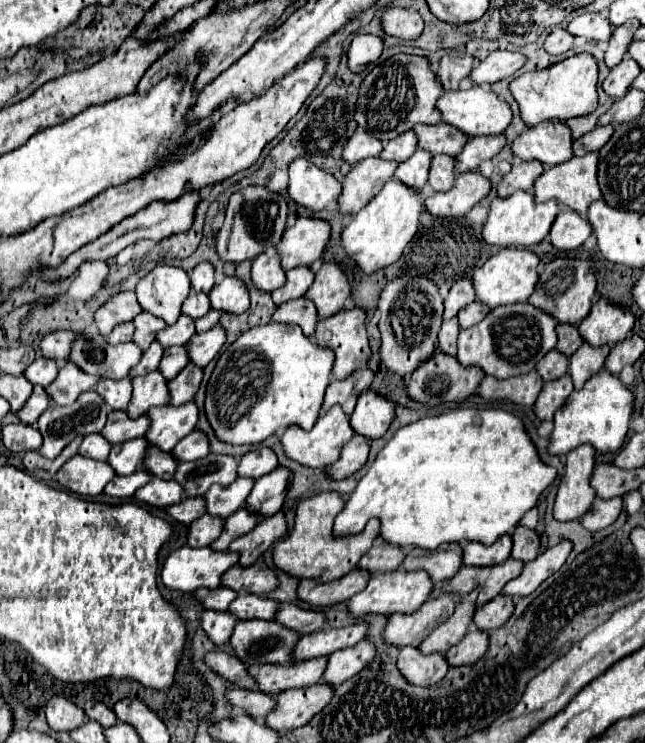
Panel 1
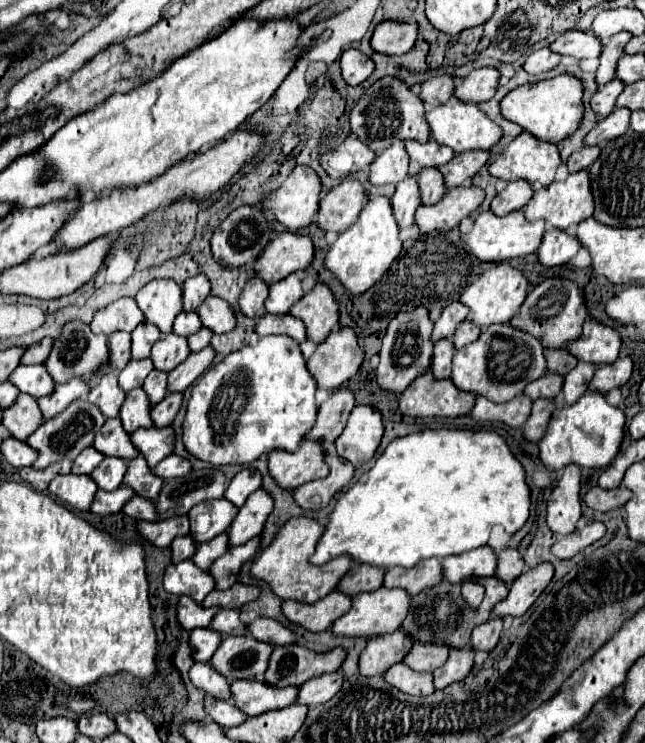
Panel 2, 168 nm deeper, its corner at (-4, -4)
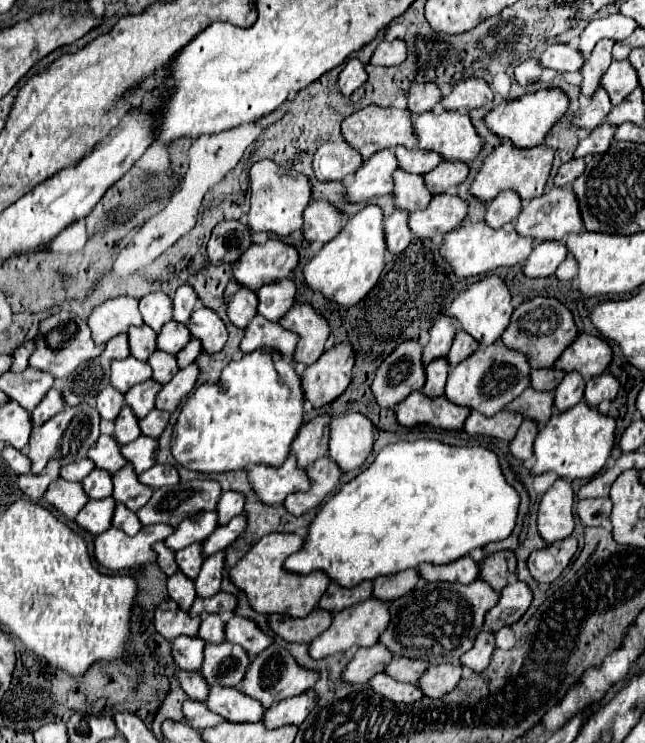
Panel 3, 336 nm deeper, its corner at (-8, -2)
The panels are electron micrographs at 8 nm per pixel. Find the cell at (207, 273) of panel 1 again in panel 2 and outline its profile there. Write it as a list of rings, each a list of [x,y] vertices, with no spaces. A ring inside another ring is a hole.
[[[197,274],[183,284],[183,310],[197,310],[211,294],[211,282],[205,274]]]

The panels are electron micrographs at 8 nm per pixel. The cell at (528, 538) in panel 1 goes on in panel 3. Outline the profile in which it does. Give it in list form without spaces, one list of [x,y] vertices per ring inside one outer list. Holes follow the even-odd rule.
[[[509,550],[489,554],[481,562],[477,578],[487,582],[495,592],[501,592],[501,588],[505,588],[505,584],[507,584],[507,578],[511,574],[515,574],[515,564],[517,564],[515,554]]]

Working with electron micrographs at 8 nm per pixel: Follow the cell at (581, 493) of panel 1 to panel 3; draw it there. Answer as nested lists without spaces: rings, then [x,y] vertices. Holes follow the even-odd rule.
[[[567,480],[555,484],[543,494],[537,510],[537,530],[545,544],[559,542],[573,532],[573,486]]]

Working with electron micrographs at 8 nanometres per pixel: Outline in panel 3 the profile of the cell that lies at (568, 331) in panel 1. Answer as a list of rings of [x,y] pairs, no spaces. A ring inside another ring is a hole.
[[[543,368],[543,370],[531,370],[529,380],[533,390],[553,390],[563,380],[565,372],[557,372],[555,368]]]

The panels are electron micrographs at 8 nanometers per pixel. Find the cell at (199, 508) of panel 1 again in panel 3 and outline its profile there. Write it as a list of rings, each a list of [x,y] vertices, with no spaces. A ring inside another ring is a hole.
[[[167,524],[143,526],[135,536],[125,536],[117,528],[109,528],[95,538],[95,560],[99,566],[119,572],[125,568],[135,568],[147,562],[155,562],[153,544],[171,536],[173,528]]]

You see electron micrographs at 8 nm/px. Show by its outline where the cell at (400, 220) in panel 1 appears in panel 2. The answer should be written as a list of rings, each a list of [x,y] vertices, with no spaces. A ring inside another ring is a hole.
[[[377,196],[365,204],[357,222],[349,230],[339,234],[337,242],[325,256],[325,266],[343,282],[343,286],[351,294],[363,294],[389,270],[401,250],[403,240],[399,238],[399,224],[393,214],[391,198]]]

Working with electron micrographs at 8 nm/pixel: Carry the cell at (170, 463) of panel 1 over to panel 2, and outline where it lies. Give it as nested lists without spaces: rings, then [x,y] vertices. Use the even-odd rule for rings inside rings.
[[[143,456],[129,460],[129,470],[125,474],[125,486],[131,486],[135,494],[141,494],[143,498],[157,498],[163,482],[165,482],[163,478],[151,472]]]

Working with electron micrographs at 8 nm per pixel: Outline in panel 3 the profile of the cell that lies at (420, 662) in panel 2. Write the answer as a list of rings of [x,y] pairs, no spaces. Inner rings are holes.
[[[393,658],[385,666],[383,672],[397,682],[417,682],[417,676],[421,676],[421,672],[425,672],[425,668],[427,668],[427,662],[423,662],[423,660]]]

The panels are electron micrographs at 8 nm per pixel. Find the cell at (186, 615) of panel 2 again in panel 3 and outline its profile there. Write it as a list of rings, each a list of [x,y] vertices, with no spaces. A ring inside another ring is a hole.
[[[165,600],[155,608],[153,626],[165,638],[173,640],[177,636],[195,636],[201,618],[191,618],[187,612],[181,612],[173,600]]]

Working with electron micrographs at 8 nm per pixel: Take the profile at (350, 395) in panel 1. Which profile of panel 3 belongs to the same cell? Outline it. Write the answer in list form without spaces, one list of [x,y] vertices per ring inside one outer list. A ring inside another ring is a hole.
[[[317,416],[309,424],[301,426],[291,444],[291,454],[297,458],[297,468],[307,468],[313,460],[327,454],[329,442],[329,416]]]

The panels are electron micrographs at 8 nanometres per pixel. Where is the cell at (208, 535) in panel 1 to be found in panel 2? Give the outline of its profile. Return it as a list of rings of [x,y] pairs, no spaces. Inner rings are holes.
[[[191,534],[187,536],[177,536],[173,542],[171,542],[171,550],[173,550],[173,562],[181,562],[185,558],[191,558],[197,550],[197,542],[193,540]]]

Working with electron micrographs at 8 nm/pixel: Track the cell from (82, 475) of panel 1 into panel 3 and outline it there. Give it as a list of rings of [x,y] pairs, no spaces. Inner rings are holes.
[[[59,478],[45,490],[45,500],[55,506],[67,520],[73,520],[89,498],[81,492],[81,484]]]

